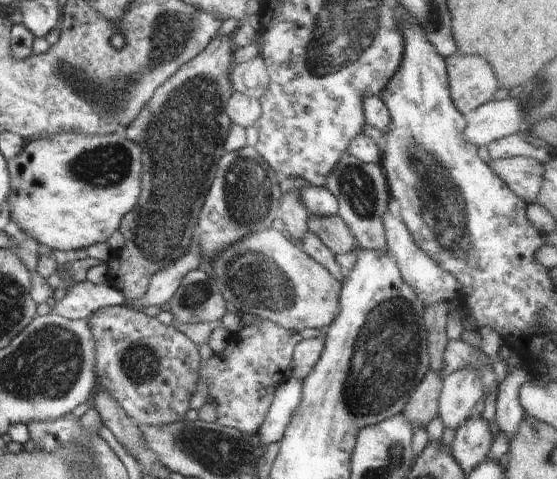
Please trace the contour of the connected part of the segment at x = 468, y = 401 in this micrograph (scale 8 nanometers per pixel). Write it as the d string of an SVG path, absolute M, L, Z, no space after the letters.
M472 366L443 375L437 416L446 428L456 430L474 415L474 404L484 395L480 372Z

